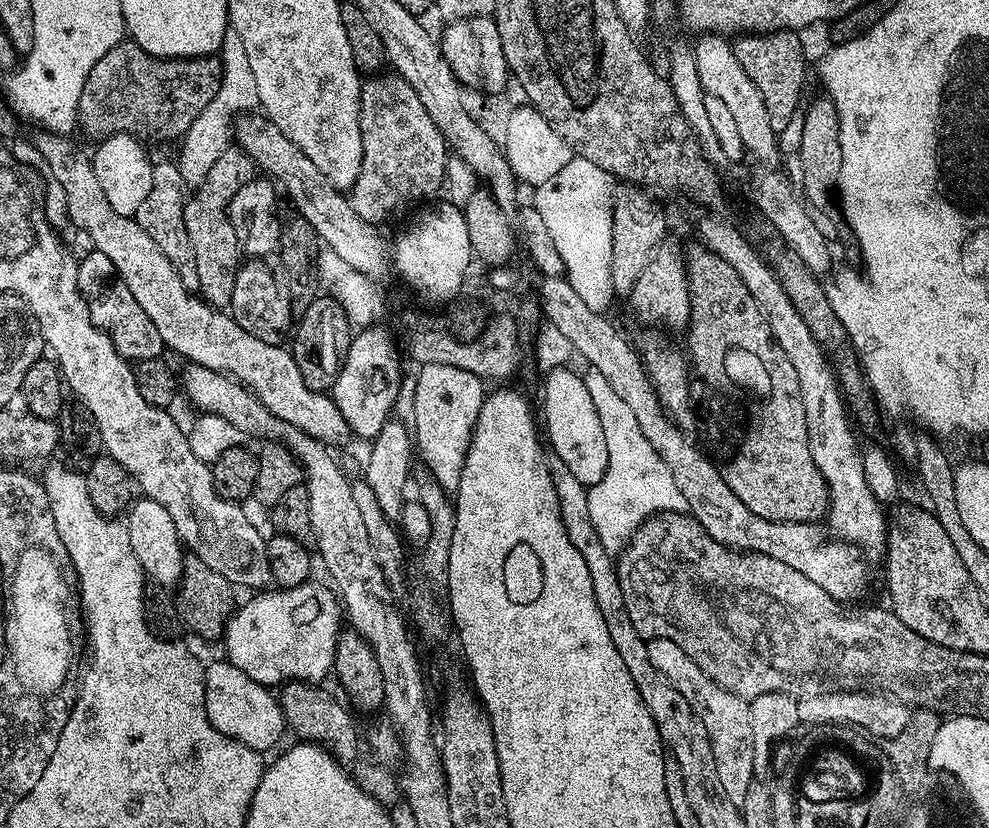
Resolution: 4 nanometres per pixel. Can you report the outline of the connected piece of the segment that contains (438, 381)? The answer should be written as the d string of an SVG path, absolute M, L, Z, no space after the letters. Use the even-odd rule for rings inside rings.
M426 364L416 376L416 389L412 392L412 420L414 448L419 459L434 474L438 486L454 494L460 485L460 475L466 462L472 431L484 405L485 381L470 374L470 370L458 370L458 366Z

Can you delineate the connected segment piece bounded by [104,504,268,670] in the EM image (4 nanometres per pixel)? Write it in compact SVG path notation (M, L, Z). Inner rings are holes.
M131 504L107 514L107 516L104 516L104 522L120 524L121 527L125 528L129 551L132 551L133 559L136 560L140 573L140 616L145 631L148 632L149 636L152 636L153 640L156 640L156 643L172 645L188 652L188 656L192 656L192 660L196 660L196 666L203 670L222 660L227 665L238 668L239 665L232 659L232 651L227 640L229 628L232 626L232 622L236 620L236 616L252 604L252 601L263 599L268 588L262 584L240 583L239 580L232 580L232 577L224 575L224 572L220 572L220 569L213 568L212 564L209 564L208 560L204 559L204 556L201 556L200 552L197 552L196 548L191 546L191 541L185 540L184 533L180 532L179 524L175 524L174 520L172 520L172 528L174 528L174 536L176 536L176 544L178 544L178 552L180 552L180 572L172 582L158 582L156 576L148 572L148 568L140 560L140 556L136 554L136 548L132 544L132 516L134 516L134 512L136 512L136 509ZM188 560L198 560L201 564L204 564L205 568L208 568L208 571L216 572L216 575L228 584L229 592L231 592L232 604L228 610L228 616L225 617L224 624L221 625L220 632L216 633L216 636L206 636L203 632L197 632L196 628L193 628L188 620L185 620L184 613L180 611L180 595L183 592Z

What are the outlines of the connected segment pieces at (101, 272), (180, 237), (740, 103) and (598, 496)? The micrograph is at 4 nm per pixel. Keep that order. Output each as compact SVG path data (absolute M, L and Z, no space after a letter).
M88 250L84 257L79 257L78 290L88 303L92 321L108 335L110 342L114 342L114 350L124 360L159 360L165 355L166 347L158 330L154 328L154 323L146 316L146 311L138 306L137 299L130 294L129 287L119 276L114 263L105 254Z
M156 164L152 170L150 182L150 194L138 206L135 214L136 222L142 226L146 233L154 240L155 245L173 263L174 270L184 285L189 290L198 289L198 266L194 266L194 250L190 246L190 234L186 234L186 222L184 221L184 202L186 199L186 187L179 174L169 164Z
M704 34L694 45L696 56L698 78L701 79L701 86L705 93L714 95L727 109L731 111L735 125L738 126L739 137L742 138L742 146L749 157L751 155L763 167L768 170L775 169L780 160L780 144L778 133L770 126L770 117L766 114L766 105L762 102L762 94L758 94L758 86L746 78L746 70L738 63L734 54L732 44L725 37L719 34Z
M589 367L583 373L586 390L590 390L590 398L594 402L594 410L598 410L598 419L602 422L602 431L606 438L606 474L597 484L591 485L588 492L588 520L600 539L600 544L608 552L619 554L624 551L632 540L632 535L645 523L649 517L659 515L661 512L688 512L687 502L682 498L679 489L677 473L663 460L661 453L646 440L634 413L626 406L626 402L618 396L617 391L606 382L595 368Z

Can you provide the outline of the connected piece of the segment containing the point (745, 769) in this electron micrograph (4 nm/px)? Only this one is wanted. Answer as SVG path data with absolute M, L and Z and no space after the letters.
M658 638L647 641L650 662L654 662L654 670L690 702L694 713L702 720L709 734L710 746L713 747L714 763L718 768L718 777L722 781L730 802L741 805L746 795L746 786L750 783L753 773L754 722L752 721L752 706L749 701L735 696L734 693L720 688L678 646L678 642L670 642L670 638Z

